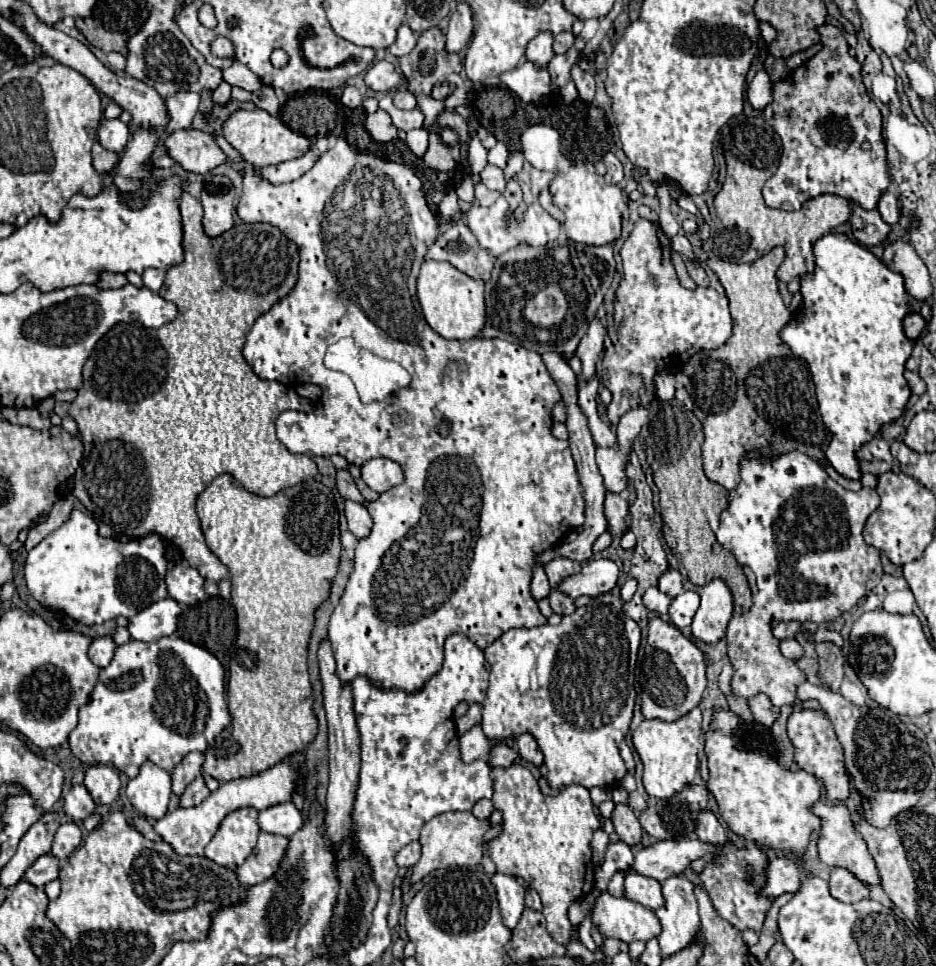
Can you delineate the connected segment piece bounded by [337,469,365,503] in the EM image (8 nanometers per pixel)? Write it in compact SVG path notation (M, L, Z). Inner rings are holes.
M337 471L337 489L341 493L343 499L349 499L349 501L355 501L355 503L365 503L363 495L359 493L359 489L355 487L355 481L351 477L349 471Z

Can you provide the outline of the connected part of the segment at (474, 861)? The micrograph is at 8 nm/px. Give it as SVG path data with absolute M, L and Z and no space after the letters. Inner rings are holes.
M443 813L431 819L421 829L421 859L413 867L411 883L421 881L427 873L451 865L473 867L481 863L483 857L483 835L491 827L489 819L477 819L473 813Z

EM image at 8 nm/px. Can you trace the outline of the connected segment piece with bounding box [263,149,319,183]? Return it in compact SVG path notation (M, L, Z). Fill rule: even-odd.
M309 149L303 157L265 167L263 175L271 179L271 183L289 183L299 179L303 173L307 173L317 163L317 159L319 159L319 153L315 149Z

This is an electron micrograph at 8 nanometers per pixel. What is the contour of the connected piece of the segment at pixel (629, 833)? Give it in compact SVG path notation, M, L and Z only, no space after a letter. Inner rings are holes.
M617 805L613 811L613 823L615 823L615 833L619 839L627 845L637 845L643 835L643 827L635 813L629 809L629 805Z

